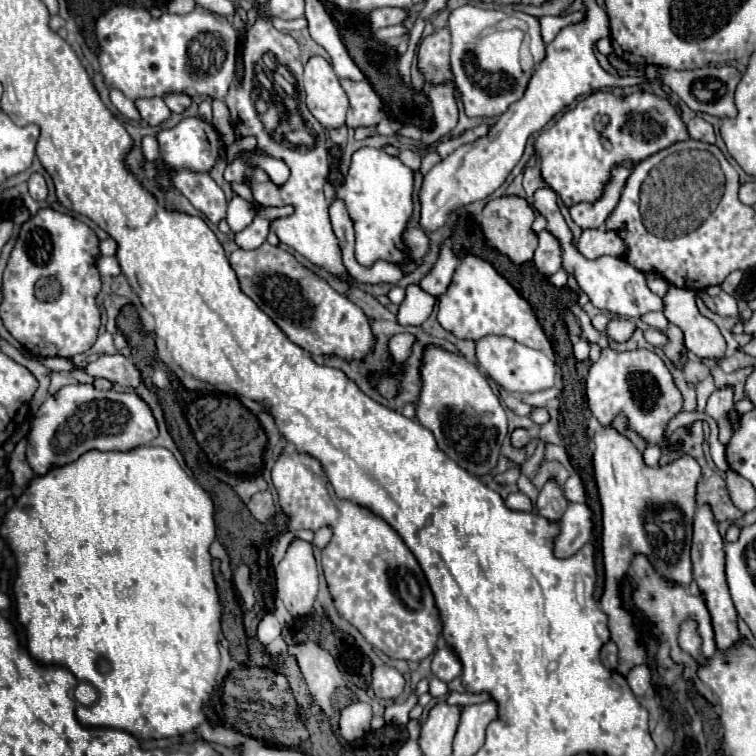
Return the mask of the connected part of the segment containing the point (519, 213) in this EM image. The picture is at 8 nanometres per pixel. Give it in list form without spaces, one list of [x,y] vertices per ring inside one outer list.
[[[502,196],[498,200],[492,200],[484,206],[482,210],[482,234],[484,240],[490,248],[502,252],[504,256],[510,258],[512,264],[524,264],[528,260],[532,260],[534,250],[538,246],[538,236],[532,232],[532,222],[534,222],[536,214],[530,208],[530,204],[524,198],[518,196]]]

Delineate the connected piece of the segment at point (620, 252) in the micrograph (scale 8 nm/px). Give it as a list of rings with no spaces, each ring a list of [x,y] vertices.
[[[584,230],[580,240],[578,240],[578,250],[594,260],[600,256],[624,256],[626,248],[622,238],[616,232],[608,232],[608,230]]]

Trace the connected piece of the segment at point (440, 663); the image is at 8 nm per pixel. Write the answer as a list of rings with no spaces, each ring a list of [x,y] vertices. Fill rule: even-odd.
[[[444,646],[434,654],[430,670],[432,670],[434,678],[438,678],[442,682],[452,682],[454,678],[458,678],[462,674],[462,664],[456,658],[456,654],[448,646]]]

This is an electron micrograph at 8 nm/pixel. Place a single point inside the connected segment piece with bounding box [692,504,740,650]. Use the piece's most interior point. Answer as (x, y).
(707, 547)

